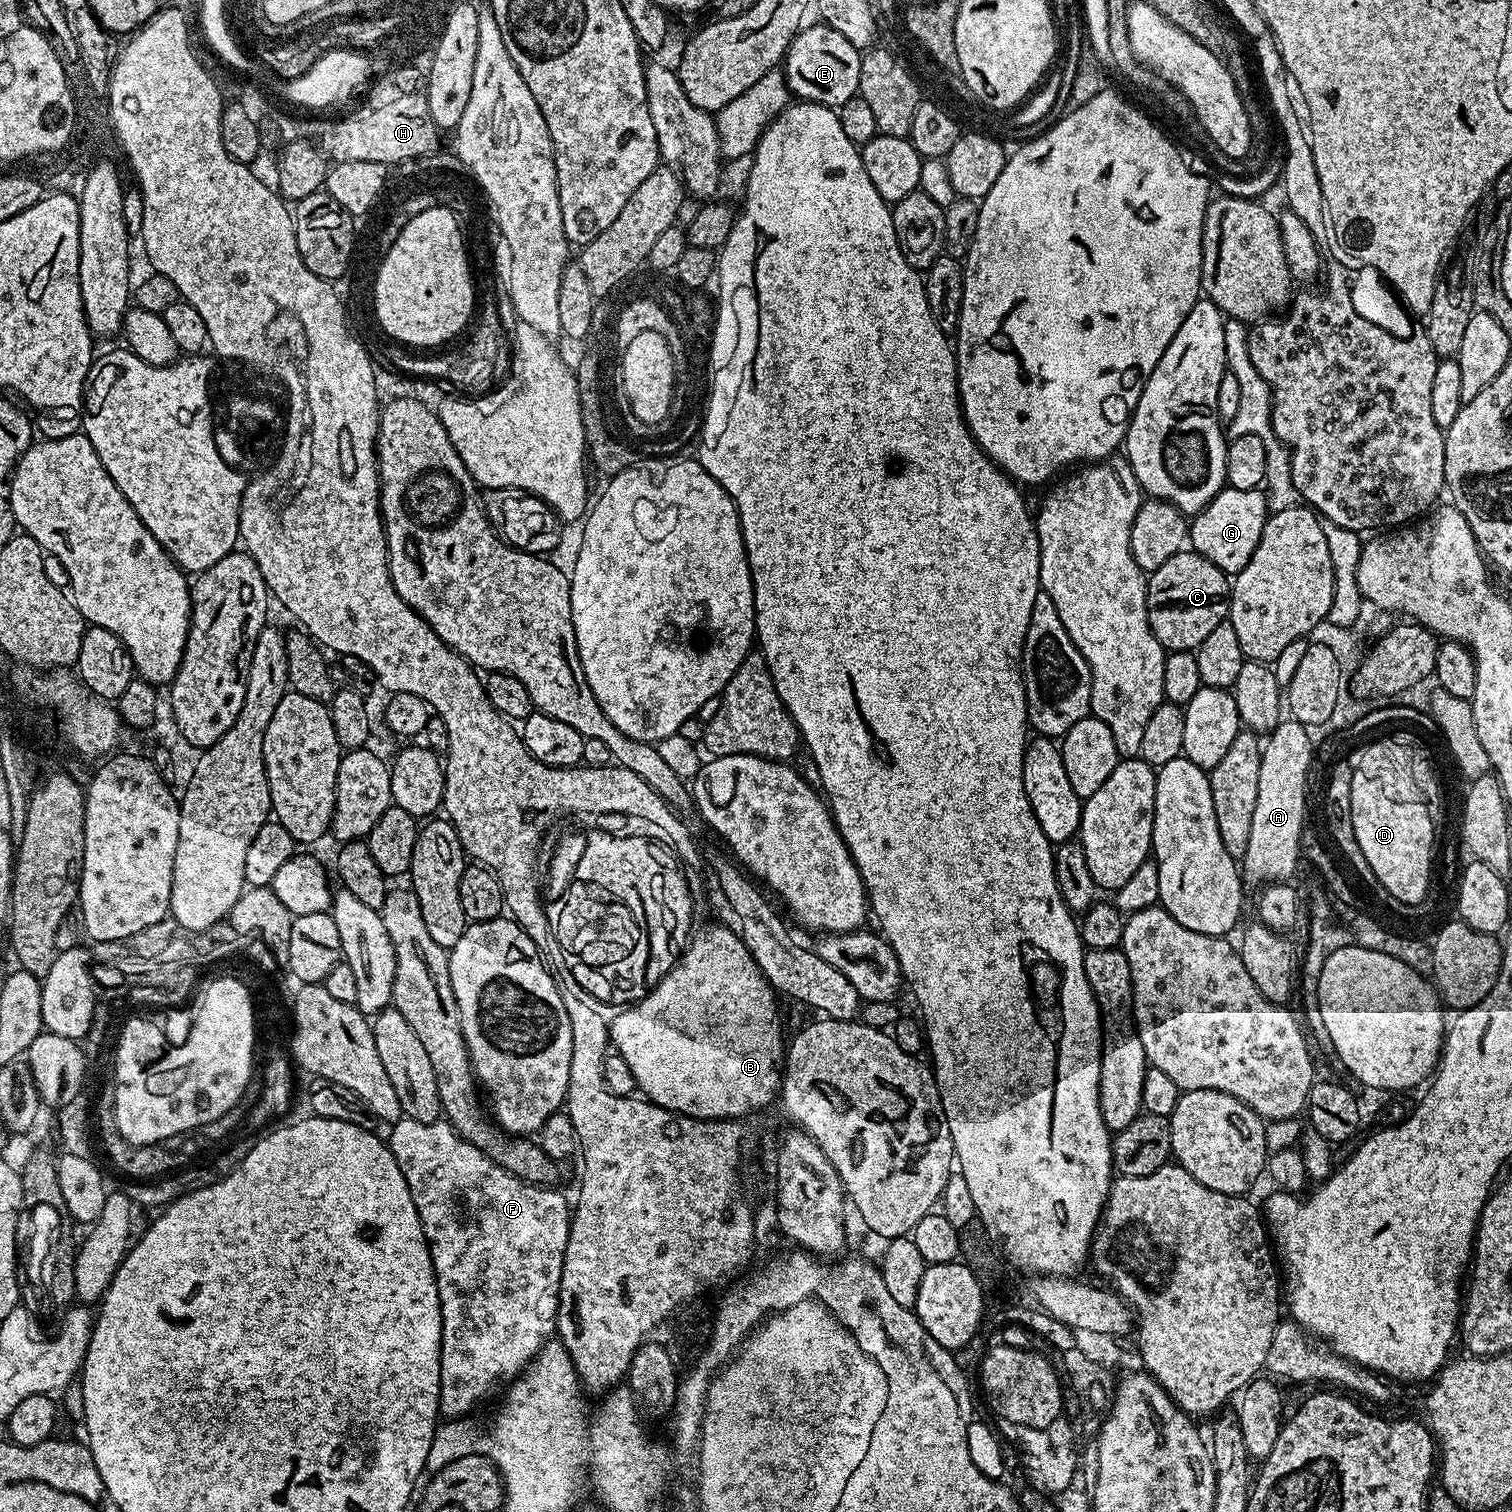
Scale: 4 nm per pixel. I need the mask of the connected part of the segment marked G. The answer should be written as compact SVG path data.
M1221 488L1219 494L1208 505L1191 517L1190 544L1199 556L1205 556L1214 566L1229 574L1241 572L1250 562L1262 530L1270 515L1267 495L1260 488L1254 490L1234 490Z

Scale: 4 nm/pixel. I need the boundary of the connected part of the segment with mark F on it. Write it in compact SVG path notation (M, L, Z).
M401 1118L387 1145L398 1162L400 1176L406 1178L436 1271L442 1310L440 1416L464 1418L500 1383L519 1377L556 1332L560 1279L572 1225L570 1200L552 1186L518 1179L461 1138L444 1118L429 1124Z

